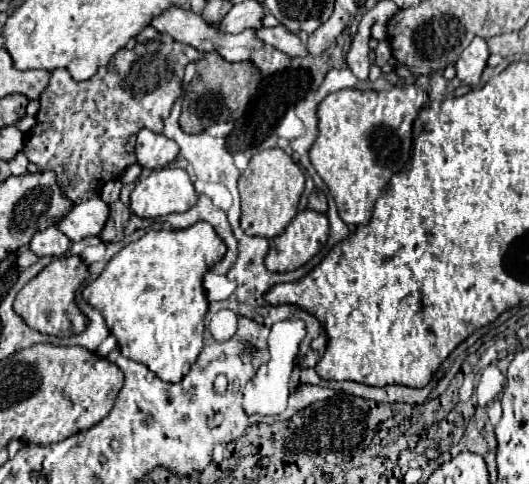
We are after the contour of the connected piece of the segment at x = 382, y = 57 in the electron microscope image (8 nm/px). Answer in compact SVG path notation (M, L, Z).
M387 40L379 42L379 46L375 48L375 64L377 64L377 66L383 66L383 64L387 64L389 56L391 56L391 48L389 48L389 42L387 42Z

